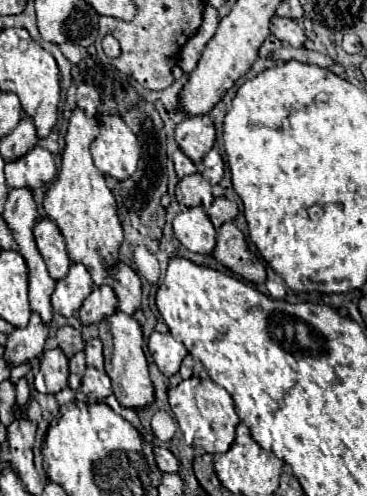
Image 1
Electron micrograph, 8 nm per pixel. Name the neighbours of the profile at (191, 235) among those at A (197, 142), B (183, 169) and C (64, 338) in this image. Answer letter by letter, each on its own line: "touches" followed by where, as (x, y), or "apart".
A: apart
B: apart
C: apart

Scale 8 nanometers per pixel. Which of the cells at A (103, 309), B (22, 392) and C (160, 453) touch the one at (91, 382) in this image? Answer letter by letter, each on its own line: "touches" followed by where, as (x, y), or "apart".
A: apart
B: apart
C: apart

